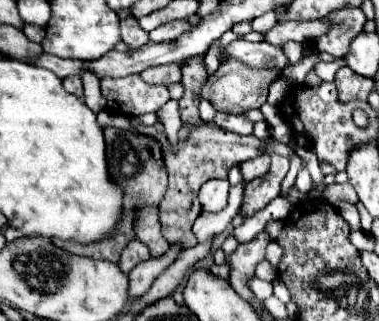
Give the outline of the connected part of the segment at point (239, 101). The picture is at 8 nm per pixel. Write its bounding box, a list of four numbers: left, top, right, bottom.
[201,60,275,114]

